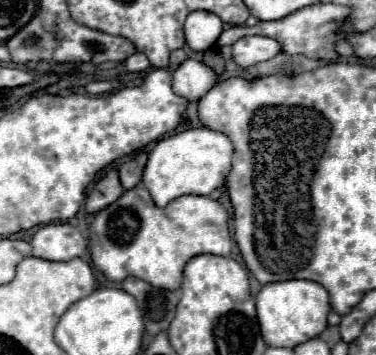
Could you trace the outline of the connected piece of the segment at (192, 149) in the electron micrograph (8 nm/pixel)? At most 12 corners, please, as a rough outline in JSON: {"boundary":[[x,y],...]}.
{"boundary":[[187,129],[155,143],[143,185],[165,207],[209,195],[231,169],[229,137]]}

